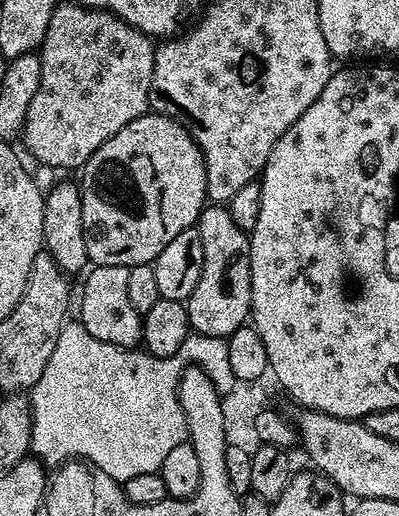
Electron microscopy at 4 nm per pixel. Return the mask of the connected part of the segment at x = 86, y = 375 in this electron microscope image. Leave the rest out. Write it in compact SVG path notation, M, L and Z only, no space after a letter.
M79 321L66 322L64 330L61 331L59 341L56 342L55 352L48 359L47 368L44 369L42 377L31 388L31 402L33 404L33 441L31 451L34 456L42 464L60 465L66 461L84 461L93 463L99 469L103 469L103 473L107 473L107 477L117 480L118 483L124 485L131 477L135 477L139 473L151 473L152 471L160 472L163 465L163 457L167 457L167 453L171 453L171 449L175 449L175 445L186 442L189 430L187 429L187 421L183 417L183 409L179 403L177 390L179 389L179 381L181 374L185 368L196 364L202 367L204 371L211 377L211 381L216 385L218 391L226 393L231 390L235 382L231 369L231 361L227 361L228 342L219 336L203 336L196 333L191 333L183 341L183 345L179 345L179 353L175 353L171 357L155 357L150 355L144 349L130 349L127 347L116 347L110 342L100 341L97 337L93 337L87 332L85 326Z

